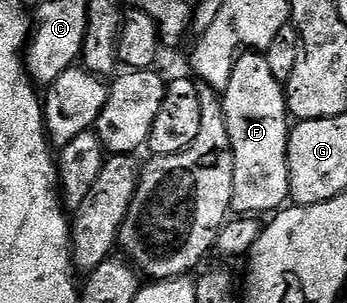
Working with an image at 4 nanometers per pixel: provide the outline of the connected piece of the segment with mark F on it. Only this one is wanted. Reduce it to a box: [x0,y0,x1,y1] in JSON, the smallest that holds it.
[222,50,291,214]

